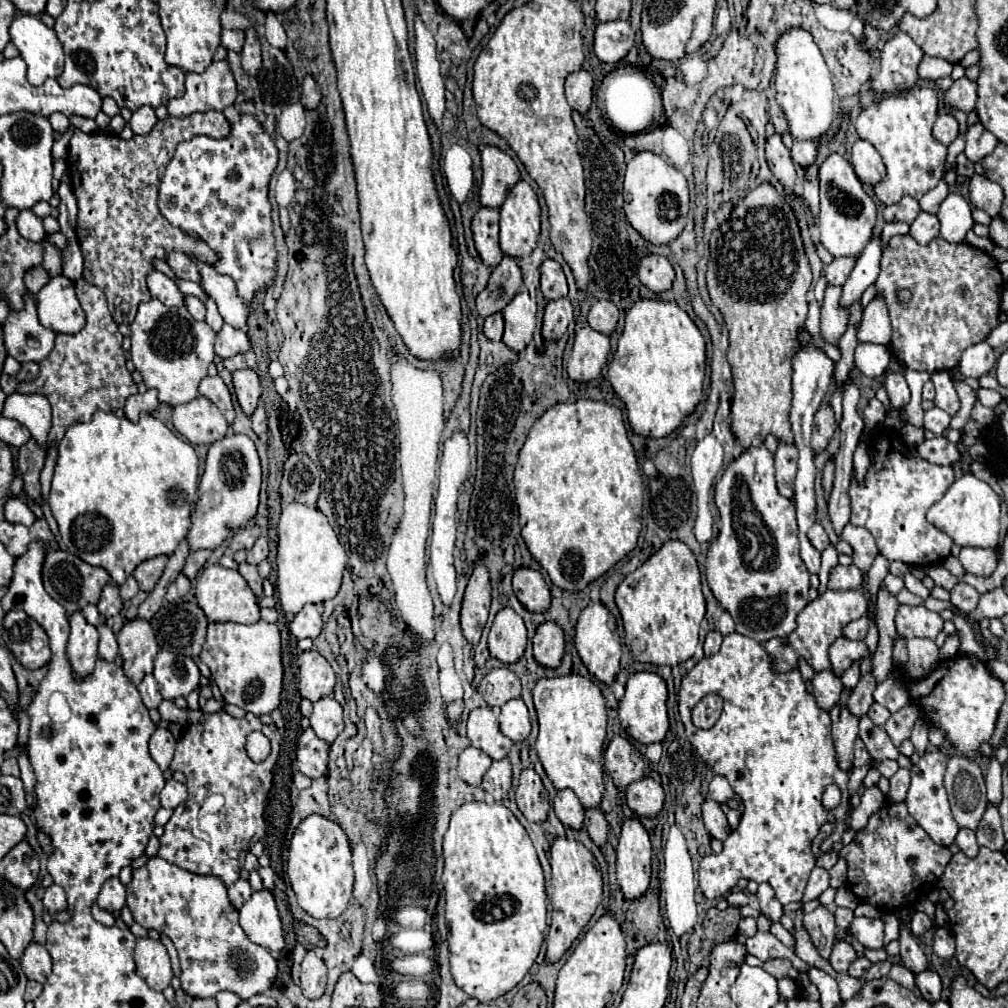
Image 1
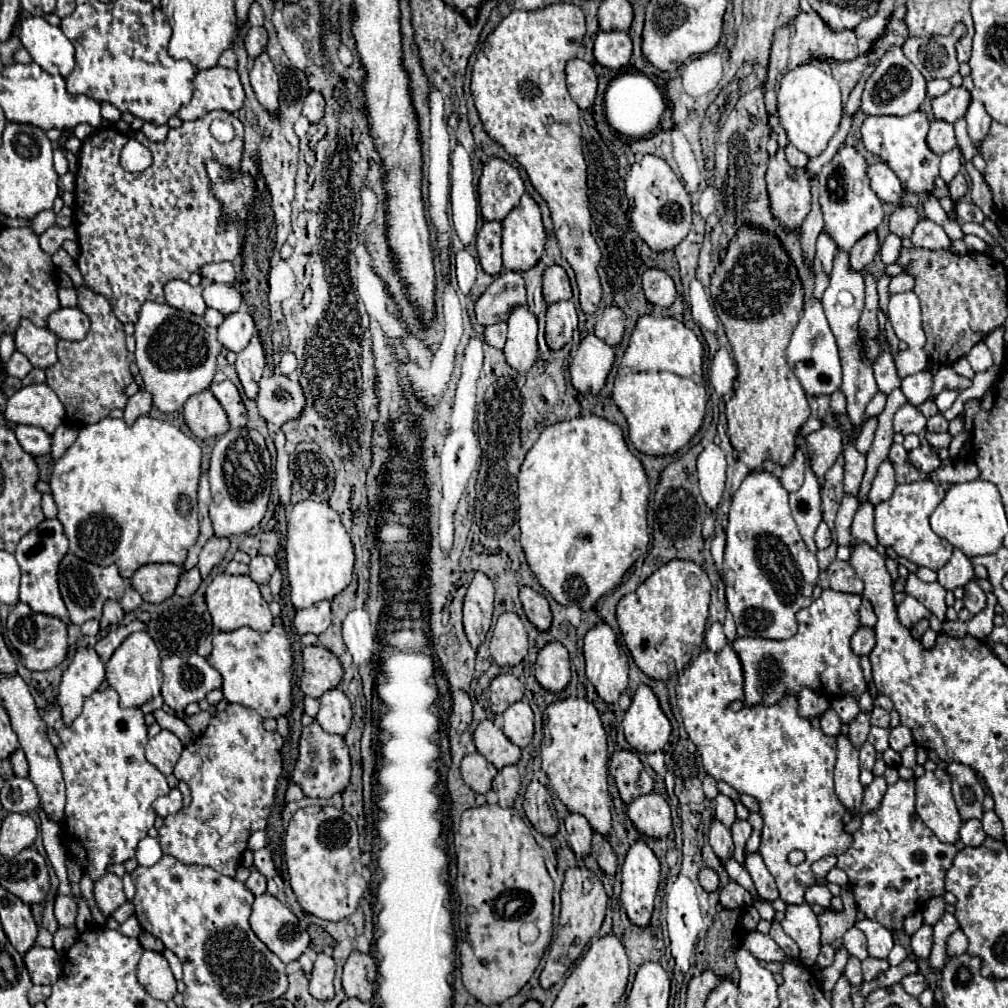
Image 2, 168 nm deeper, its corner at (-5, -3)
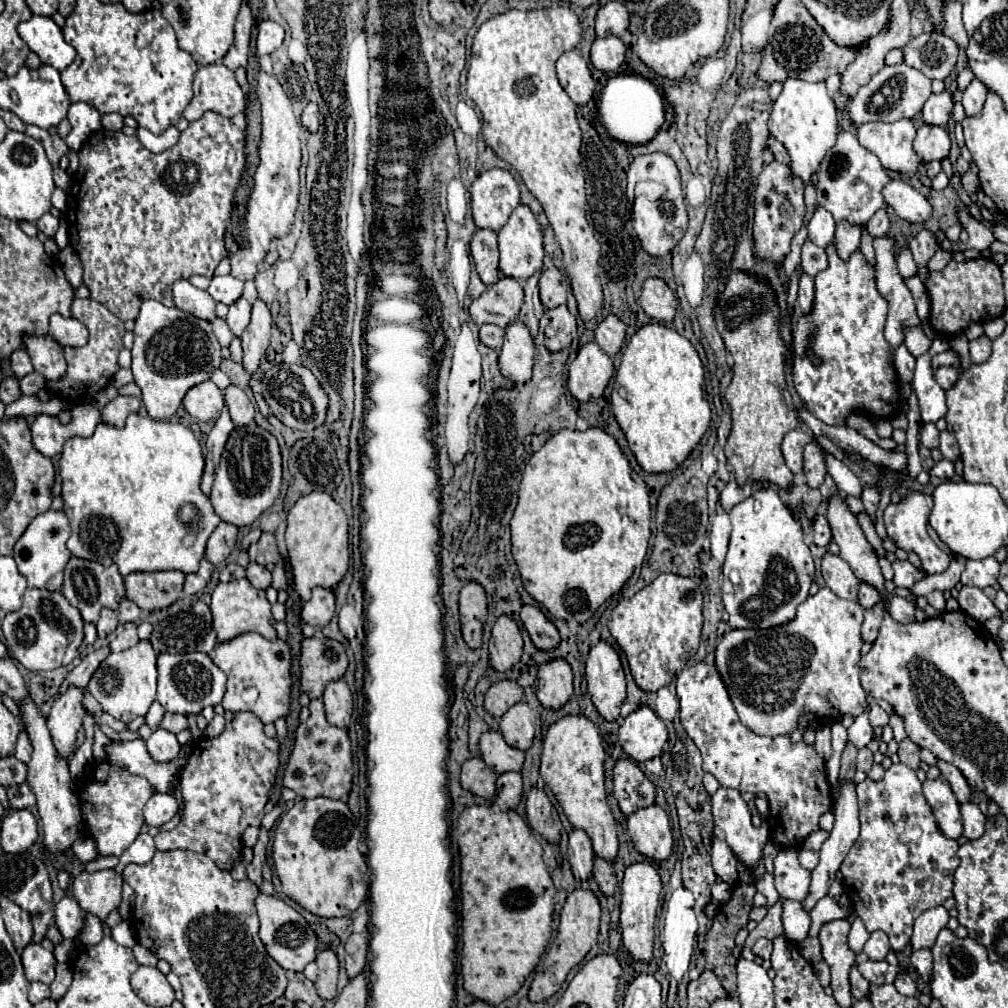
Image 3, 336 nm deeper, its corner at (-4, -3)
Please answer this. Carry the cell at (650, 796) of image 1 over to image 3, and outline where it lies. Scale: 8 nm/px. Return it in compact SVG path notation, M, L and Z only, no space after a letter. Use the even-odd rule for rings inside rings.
M657 804L647 808L639 808L627 816L627 832L635 844L635 848L653 858L665 860L673 848L671 826L665 810Z

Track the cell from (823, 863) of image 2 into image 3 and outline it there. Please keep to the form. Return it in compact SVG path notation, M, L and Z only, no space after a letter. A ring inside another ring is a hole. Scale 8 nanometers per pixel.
M803 848L803 850L799 852L799 864L801 864L805 870L813 872L815 866L819 864L819 854L813 852L813 850L805 850L805 848Z

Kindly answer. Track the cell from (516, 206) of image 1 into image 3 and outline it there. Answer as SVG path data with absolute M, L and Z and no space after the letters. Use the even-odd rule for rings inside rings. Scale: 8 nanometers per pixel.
M519 204L499 234L499 268L505 276L527 280L543 266L543 234L529 206Z

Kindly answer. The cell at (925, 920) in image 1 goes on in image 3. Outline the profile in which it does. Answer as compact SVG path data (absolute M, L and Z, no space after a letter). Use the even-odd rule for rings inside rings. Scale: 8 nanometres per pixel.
M921 948L921 950L913 950L911 954L911 964L915 966L917 974L927 982L931 976L931 968L933 968L933 956L929 948Z

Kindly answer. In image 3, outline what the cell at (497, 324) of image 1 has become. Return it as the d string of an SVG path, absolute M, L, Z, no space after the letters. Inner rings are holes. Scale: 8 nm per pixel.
M483 324L481 330L479 330L479 340L485 346L489 346L489 348L493 348L497 352L499 352L499 348L503 344L503 336L505 336L505 330L495 326L495 324Z

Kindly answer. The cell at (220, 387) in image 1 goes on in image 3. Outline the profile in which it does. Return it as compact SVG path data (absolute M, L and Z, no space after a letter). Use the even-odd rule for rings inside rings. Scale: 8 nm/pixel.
M227 386L225 388L225 406L229 408L231 420L237 426L249 424L253 420L253 416L255 416L253 404L249 402L247 394L241 388L237 388L237 386Z

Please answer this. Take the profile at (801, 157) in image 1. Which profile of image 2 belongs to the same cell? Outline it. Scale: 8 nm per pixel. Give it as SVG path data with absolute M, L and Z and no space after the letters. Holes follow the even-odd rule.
M788 144L786 148L784 148L784 154L786 154L786 160L794 166L794 168L804 168L806 166L806 162L808 162L808 156L804 156L796 146L792 146L792 144Z

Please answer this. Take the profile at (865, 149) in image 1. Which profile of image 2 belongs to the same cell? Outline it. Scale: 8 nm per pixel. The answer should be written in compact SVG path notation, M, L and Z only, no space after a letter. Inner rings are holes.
M882 162L872 164L868 168L868 178L872 184L872 190L876 192L876 196L882 202L890 202L890 204L902 204L902 196L904 196L904 188L898 180L898 176Z

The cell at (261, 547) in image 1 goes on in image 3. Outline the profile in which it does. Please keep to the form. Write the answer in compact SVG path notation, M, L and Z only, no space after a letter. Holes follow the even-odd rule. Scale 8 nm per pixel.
M251 562L251 564L247 566L247 580L249 580L255 588L265 590L265 588L271 584L271 572L269 572L267 568L263 568L261 564Z

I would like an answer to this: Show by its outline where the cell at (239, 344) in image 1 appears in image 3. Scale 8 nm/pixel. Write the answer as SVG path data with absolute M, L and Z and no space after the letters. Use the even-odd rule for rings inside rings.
M239 298L235 304L229 306L229 314L227 314L227 326L233 332L233 336L241 336L243 330L249 324L249 316L251 316L251 304L245 298Z

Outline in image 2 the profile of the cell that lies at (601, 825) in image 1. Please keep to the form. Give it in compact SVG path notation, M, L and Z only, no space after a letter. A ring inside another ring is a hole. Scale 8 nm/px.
M594 834L592 838L592 854L598 860L598 866L602 868L604 874L614 876L616 874L616 854L610 846L610 842L602 834Z

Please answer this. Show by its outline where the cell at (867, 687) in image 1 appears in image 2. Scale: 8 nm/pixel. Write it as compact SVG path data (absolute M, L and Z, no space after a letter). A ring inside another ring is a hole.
M860 712L858 718L850 724L850 732L848 732L848 738L856 750L860 750L862 744L866 742L868 730L870 730L870 712Z

